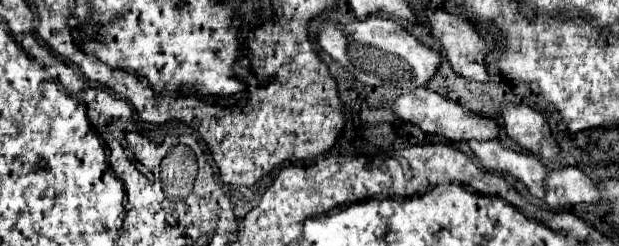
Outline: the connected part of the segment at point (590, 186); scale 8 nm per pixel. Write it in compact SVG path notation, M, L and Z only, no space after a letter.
M565 166L549 172L547 204L553 210L571 208L577 204L599 204L601 192L597 184L579 168Z

